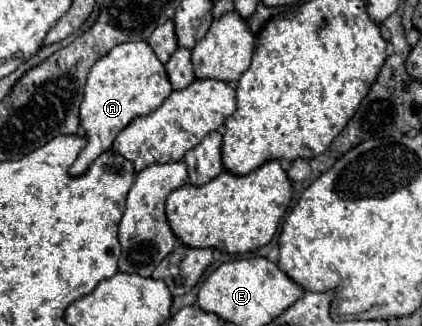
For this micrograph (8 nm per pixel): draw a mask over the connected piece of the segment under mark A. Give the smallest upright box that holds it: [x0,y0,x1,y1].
[69,41,171,177]

